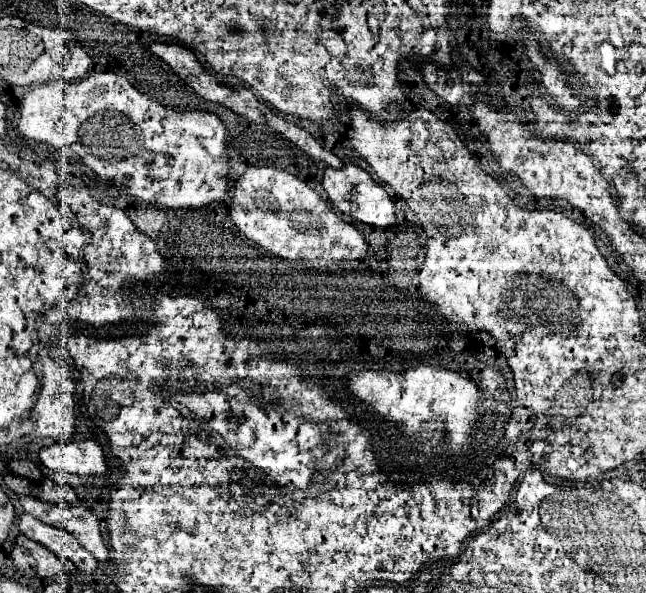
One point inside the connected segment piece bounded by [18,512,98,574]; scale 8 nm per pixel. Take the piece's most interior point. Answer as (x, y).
(63, 543)

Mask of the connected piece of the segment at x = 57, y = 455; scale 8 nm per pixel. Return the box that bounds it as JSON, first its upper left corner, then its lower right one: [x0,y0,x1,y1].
[38,440,108,476]

